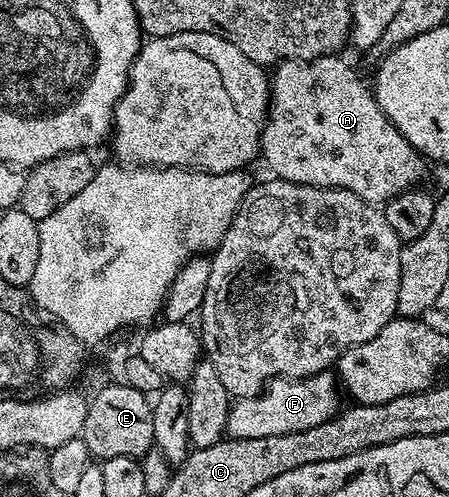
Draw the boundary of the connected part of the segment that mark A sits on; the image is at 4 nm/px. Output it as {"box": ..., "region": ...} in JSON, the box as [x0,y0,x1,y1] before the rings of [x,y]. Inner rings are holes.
{"box":[259,55,424,206],"region":[[[342,55],[322,56],[316,60],[281,60],[269,76],[271,102],[263,135],[259,137],[261,160],[280,180],[318,188],[340,188],[357,194],[365,202],[382,206],[395,196],[422,185],[424,157],[389,122],[375,100],[375,93],[343,61]]]}

